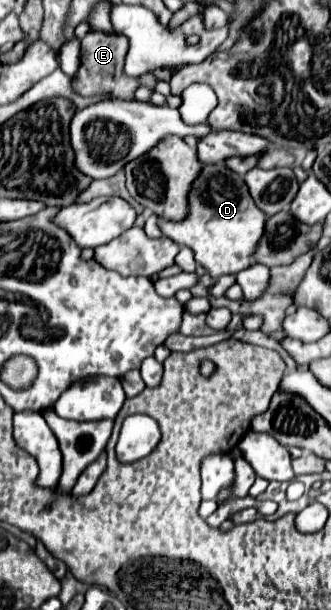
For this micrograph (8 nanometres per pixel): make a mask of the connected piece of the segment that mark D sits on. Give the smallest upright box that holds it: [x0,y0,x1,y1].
[158,163,266,279]

